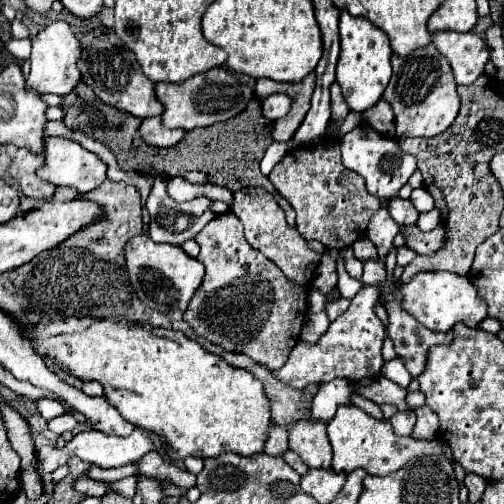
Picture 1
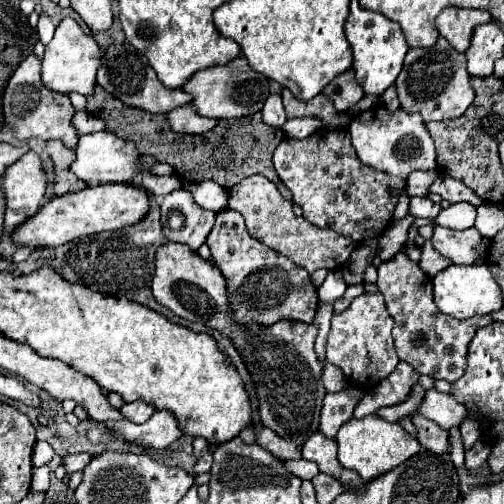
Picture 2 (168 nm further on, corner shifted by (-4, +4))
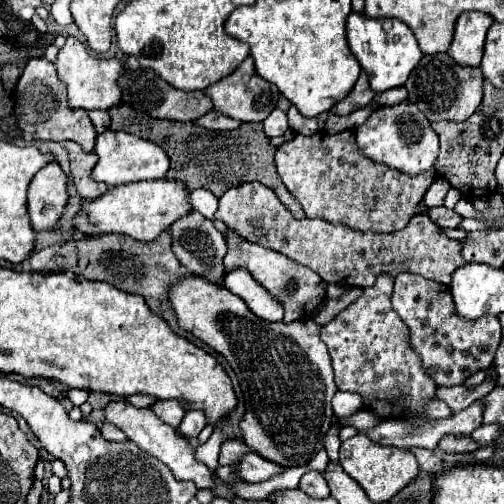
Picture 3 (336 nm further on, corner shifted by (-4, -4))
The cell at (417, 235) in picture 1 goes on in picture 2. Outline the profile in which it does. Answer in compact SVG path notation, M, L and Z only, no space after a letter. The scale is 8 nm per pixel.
M435 226L433 234L433 248L443 254L445 258L451 258L453 264L471 264L475 256L479 256L483 236L475 230L451 230Z

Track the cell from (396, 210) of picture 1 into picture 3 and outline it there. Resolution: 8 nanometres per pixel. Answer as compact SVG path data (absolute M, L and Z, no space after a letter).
M439 206L439 208L431 208L429 210L429 216L431 220L441 226L441 228L457 228L461 224L461 216L453 210L453 208L445 208L445 206Z

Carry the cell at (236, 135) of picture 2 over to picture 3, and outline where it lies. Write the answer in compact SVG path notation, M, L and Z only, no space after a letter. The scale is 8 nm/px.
M121 104L121 108L111 108L109 114L113 120L111 130L125 130L125 132L143 136L143 138L159 144L169 154L169 158L171 158L171 168L167 172L169 180L183 180L191 190L205 188L217 198L221 198L221 194L231 186L239 186L241 182L257 180L257 182L265 184L267 188L271 188L295 218L305 216L301 204L297 202L297 198L291 196L291 192L285 188L285 184L281 182L281 178L277 174L275 160L273 160L277 148L273 148L269 144L269 138L263 132L263 124L245 122L237 130L219 132L219 130L201 128L193 122L157 120L157 118L137 112L125 104Z

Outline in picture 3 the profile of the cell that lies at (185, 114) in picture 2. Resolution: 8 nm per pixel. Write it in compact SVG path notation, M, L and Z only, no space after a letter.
M211 110L211 112L207 112L203 118L199 118L197 124L199 124L199 126L205 126L205 128L211 128L211 130L235 130L235 128L239 128L243 122L233 120L233 118L225 116L225 114L219 114L219 112Z

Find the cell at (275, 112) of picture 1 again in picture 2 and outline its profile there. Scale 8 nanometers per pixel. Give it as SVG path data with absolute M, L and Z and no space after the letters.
M271 94L267 100L265 100L265 106L261 110L263 114L263 120L269 124L269 126L283 126L287 116L285 116L285 108L283 108L283 102L281 102L281 96L279 94Z

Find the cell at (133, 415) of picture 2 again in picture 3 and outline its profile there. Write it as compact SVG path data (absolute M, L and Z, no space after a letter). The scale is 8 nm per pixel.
M159 400L157 404L151 406L151 410L173 428L177 428L185 416L185 408L177 400L163 400L163 402Z

